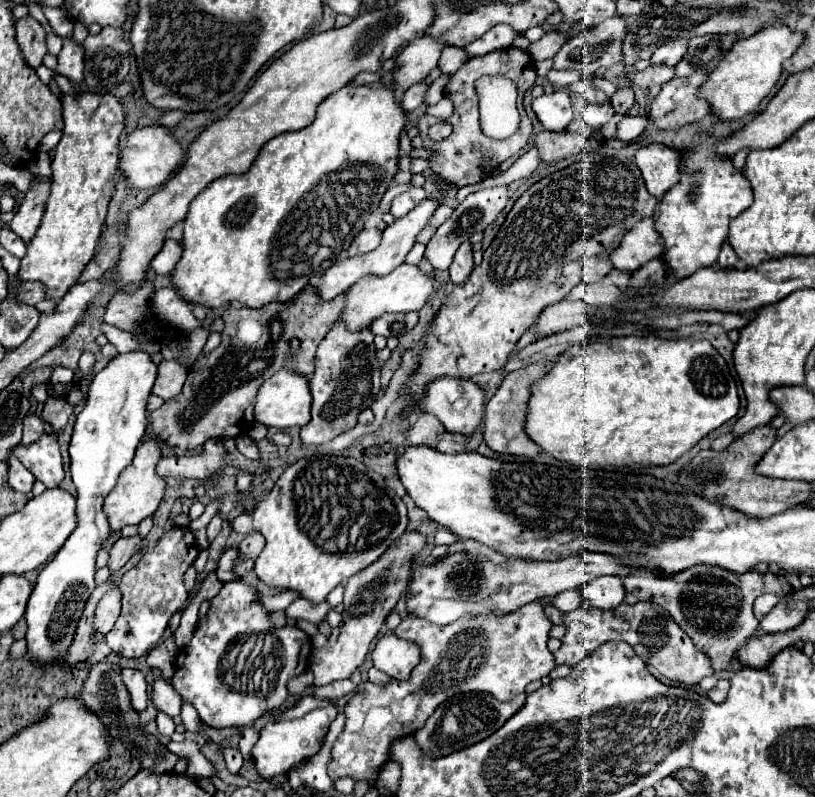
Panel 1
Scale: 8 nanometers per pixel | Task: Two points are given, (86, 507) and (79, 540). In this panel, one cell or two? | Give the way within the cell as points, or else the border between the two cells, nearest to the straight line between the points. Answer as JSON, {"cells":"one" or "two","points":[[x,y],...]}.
{"cells":"one","points":[[84,524]]}

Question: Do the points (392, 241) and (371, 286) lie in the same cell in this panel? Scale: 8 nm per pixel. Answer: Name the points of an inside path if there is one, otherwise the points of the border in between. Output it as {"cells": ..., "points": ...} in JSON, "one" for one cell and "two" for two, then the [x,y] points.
{"cells":"two","points":[[344,295],[361,278],[367,276],[386,276],[389,272],[395,270],[397,266],[404,263]]}

